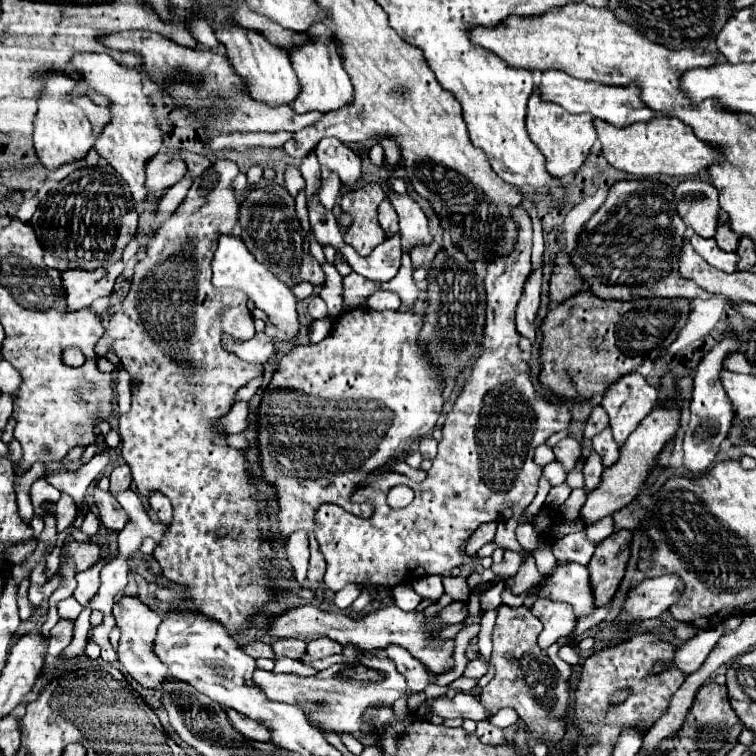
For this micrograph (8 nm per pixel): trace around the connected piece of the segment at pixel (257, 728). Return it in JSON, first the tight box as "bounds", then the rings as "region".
{"bounds":[227,709,271,741],"region":[[[227,709],[227,715],[229,715],[233,727],[241,735],[255,739],[255,741],[271,741],[271,731],[267,731],[267,727],[263,727],[261,723],[255,723],[253,719],[247,719],[245,715],[239,715],[239,711],[231,711],[231,709]]]}

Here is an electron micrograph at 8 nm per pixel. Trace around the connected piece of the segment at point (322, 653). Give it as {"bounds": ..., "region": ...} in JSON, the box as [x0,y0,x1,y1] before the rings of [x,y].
{"bounds":[307,637,343,659],"region":[[[317,637],[307,643],[307,657],[309,659],[323,659],[323,657],[341,653],[341,649],[343,649],[343,645],[331,641],[327,637]]]}

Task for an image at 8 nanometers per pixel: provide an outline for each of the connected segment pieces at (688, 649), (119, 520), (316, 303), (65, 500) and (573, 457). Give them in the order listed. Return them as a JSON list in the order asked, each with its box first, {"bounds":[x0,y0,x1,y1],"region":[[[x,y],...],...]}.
[{"bounds":[675,625,725,675],"region":[[[723,625],[715,627],[715,629],[707,629],[707,631],[697,631],[697,635],[689,641],[685,641],[677,653],[675,653],[675,665],[685,673],[691,675],[693,671],[697,671],[703,661],[707,659],[709,651],[715,647],[715,643],[725,635]]]},{"bounds":[93,487,127,529],"region":[[[95,487],[93,499],[95,499],[95,505],[99,509],[99,519],[107,529],[123,529],[125,527],[127,513],[119,507],[119,503],[115,503],[115,497],[111,493]]]},{"bounds":[309,295,327,319],"region":[[[319,295],[311,297],[311,303],[309,303],[309,313],[311,313],[311,317],[313,317],[313,319],[321,319],[321,317],[325,317],[325,315],[327,315],[325,301],[323,301]]]},{"bounds":[53,493,77,531],"region":[[[61,493],[61,499],[53,507],[57,513],[57,531],[65,531],[75,521],[75,515],[77,515],[75,501],[67,493]]]},{"bounds":[553,437,581,473],"region":[[[565,437],[553,447],[553,453],[555,453],[555,461],[563,465],[565,473],[569,473],[575,461],[581,457],[581,443],[575,441],[573,437]]]}]

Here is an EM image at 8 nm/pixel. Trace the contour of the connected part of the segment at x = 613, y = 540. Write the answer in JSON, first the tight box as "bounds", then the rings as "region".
{"bounds":[587,531,631,607],"region":[[[617,531],[595,547],[595,553],[587,565],[595,607],[605,607],[613,599],[629,559],[629,543],[631,531]]]}

